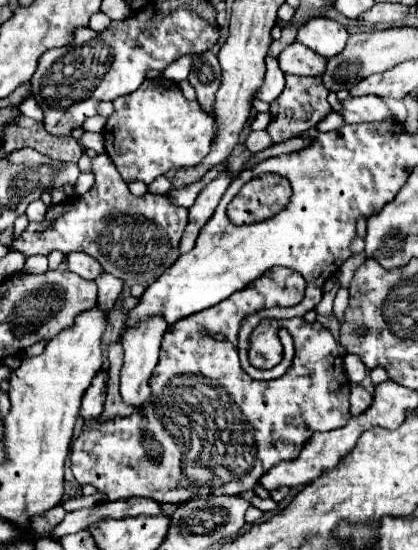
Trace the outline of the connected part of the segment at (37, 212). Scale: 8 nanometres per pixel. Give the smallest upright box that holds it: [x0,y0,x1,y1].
[26,199,46,221]

